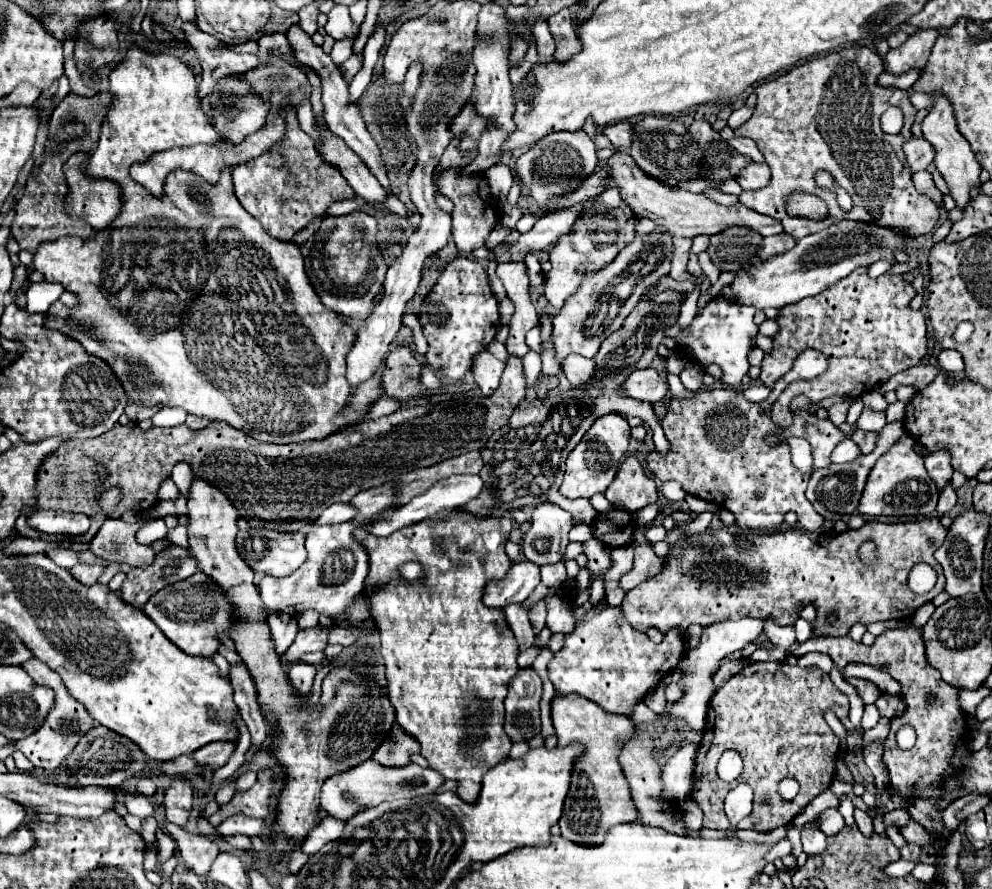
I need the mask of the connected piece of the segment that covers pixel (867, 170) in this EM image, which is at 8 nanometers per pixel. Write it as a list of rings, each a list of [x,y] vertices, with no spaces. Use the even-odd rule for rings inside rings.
[[[852,45],[852,47],[844,47],[840,51],[832,51],[826,57],[810,59],[804,65],[798,65],[780,77],[760,83],[756,87],[756,95],[758,95],[756,111],[750,121],[746,121],[742,127],[738,127],[734,131],[734,135],[750,137],[758,145],[766,163],[772,169],[772,181],[758,191],[742,191],[738,197],[740,203],[756,213],[770,215],[770,217],[778,219],[782,223],[784,231],[790,233],[794,239],[818,233],[820,229],[828,229],[828,225],[834,225],[836,221],[842,221],[842,219],[866,221],[866,223],[876,223],[880,227],[890,227],[900,233],[906,233],[910,239],[918,237],[918,235],[932,233],[932,229],[938,225],[942,207],[914,187],[912,171],[910,171],[910,165],[906,163],[906,155],[902,151],[902,143],[912,137],[910,127],[914,125],[916,109],[912,107],[912,103],[908,99],[908,91],[878,85],[878,75],[882,71],[884,71],[884,61],[876,51],[872,51],[870,47],[864,47],[864,45]],[[784,77],[800,77],[800,79],[794,79],[794,81],[786,83],[786,87],[784,87]],[[834,77],[850,77],[850,85],[848,83],[842,85]],[[888,107],[900,107],[904,113],[904,127],[902,127],[900,135],[888,135],[880,129],[880,115]],[[818,171],[828,171],[834,177],[836,185],[850,193],[850,197],[854,201],[852,211],[842,211],[836,203],[836,193],[830,189],[820,189],[816,185],[814,177]],[[796,189],[804,189],[808,193],[822,197],[828,203],[830,215],[824,221],[790,217],[786,213],[786,197],[790,191],[796,191]]]

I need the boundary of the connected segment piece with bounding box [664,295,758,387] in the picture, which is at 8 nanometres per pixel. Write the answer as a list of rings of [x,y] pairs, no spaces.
[[[720,295],[720,297],[714,297],[704,309],[700,309],[696,313],[694,321],[686,329],[682,329],[678,323],[674,323],[664,331],[664,335],[672,337],[676,341],[678,351],[688,349],[692,359],[696,363],[700,363],[702,367],[716,363],[724,373],[722,383],[730,385],[730,387],[738,387],[742,377],[748,373],[748,367],[750,367],[748,351],[752,349],[756,333],[758,333],[758,327],[754,325],[754,311],[756,309],[722,299],[722,295]]]

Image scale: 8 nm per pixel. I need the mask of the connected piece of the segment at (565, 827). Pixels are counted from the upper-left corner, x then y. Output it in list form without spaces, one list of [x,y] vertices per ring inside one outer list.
[[[564,697],[564,701],[552,701],[552,721],[558,735],[558,745],[564,747],[572,741],[584,743],[586,751],[576,761],[572,771],[570,791],[564,801],[564,811],[558,821],[562,837],[576,845],[602,845],[604,835],[612,825],[638,821],[638,809],[630,797],[630,785],[618,763],[620,749],[636,733],[634,721],[628,717],[608,717],[600,713],[590,701],[580,701],[580,697]]]

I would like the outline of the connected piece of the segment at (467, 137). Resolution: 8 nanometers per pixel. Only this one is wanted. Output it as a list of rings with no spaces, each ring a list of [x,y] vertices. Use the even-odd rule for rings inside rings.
[[[468,103],[460,115],[452,121],[450,125],[450,131],[452,135],[462,135],[462,143],[460,143],[460,149],[462,151],[472,151],[478,147],[478,139],[480,139],[480,133],[488,127],[488,119],[480,117],[476,111],[474,111],[474,105]]]

